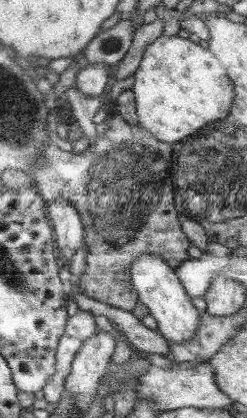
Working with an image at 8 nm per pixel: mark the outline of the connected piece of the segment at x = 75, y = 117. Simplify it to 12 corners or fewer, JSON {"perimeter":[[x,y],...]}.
{"perimeter":[[73,85],[64,93],[70,121],[78,123],[88,148],[97,138],[92,118],[102,105],[88,98]]}

